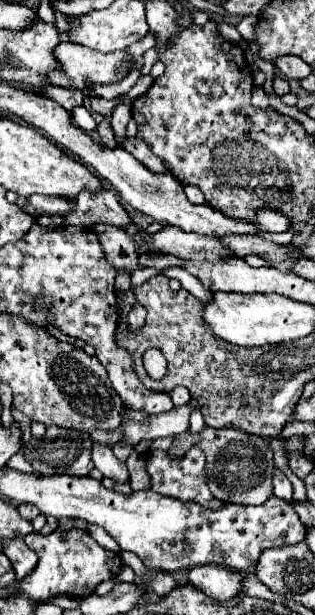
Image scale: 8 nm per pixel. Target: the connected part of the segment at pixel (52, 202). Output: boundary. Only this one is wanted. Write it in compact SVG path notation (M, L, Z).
M34 194L28 198L18 198L16 202L24 212L28 212L30 216L38 218L42 214L60 214L66 216L70 210L74 210L74 202L66 200L66 198L58 198L58 196L42 196L42 194Z

